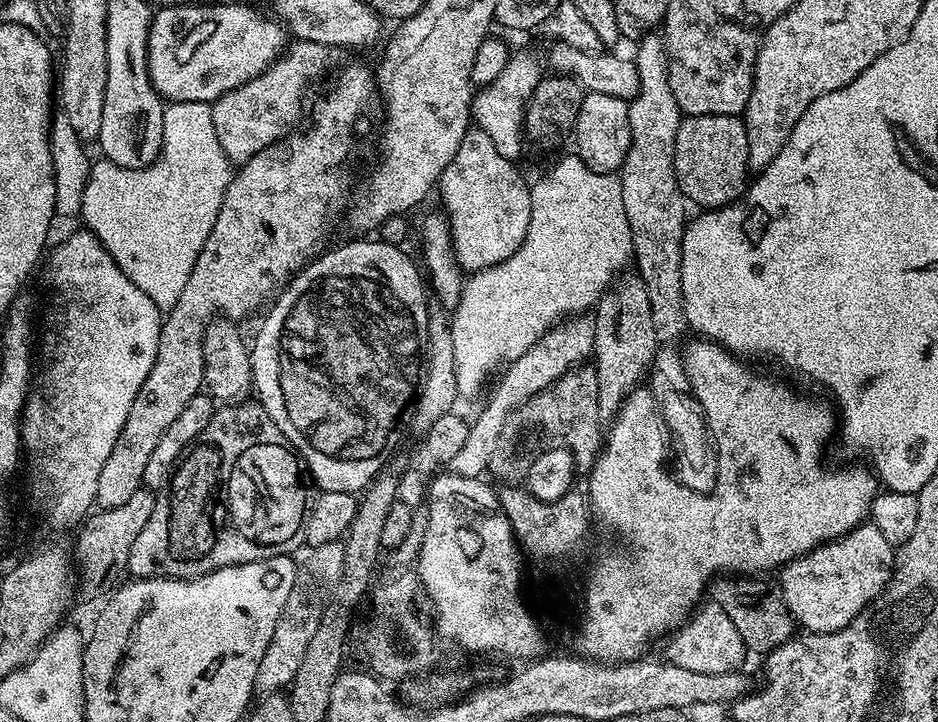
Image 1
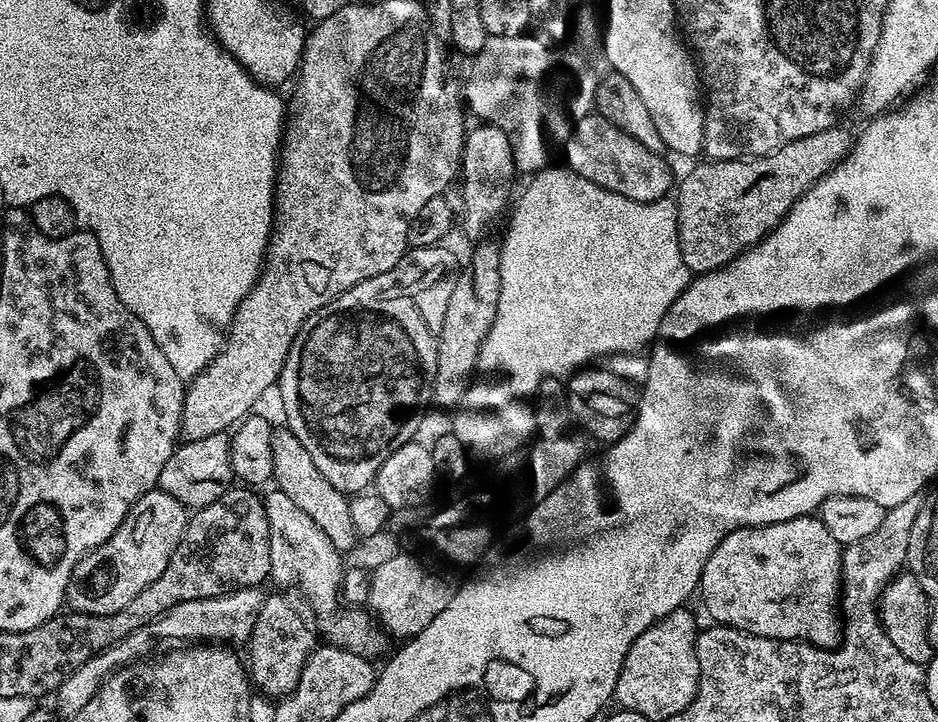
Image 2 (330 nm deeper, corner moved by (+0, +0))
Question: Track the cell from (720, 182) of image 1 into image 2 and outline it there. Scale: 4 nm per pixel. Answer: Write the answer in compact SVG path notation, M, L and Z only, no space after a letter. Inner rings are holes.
M844 126L827 128L818 134L786 142L786 146L765 156L754 156L747 160L705 159L704 164L690 169L681 180L679 177L674 192L678 214L678 250L682 250L682 262L686 262L689 273L713 272L770 234L770 230L778 227L794 202L798 202L798 198L810 186L814 186L818 178L825 176L833 166L846 158L853 139L853 133L848 133Z

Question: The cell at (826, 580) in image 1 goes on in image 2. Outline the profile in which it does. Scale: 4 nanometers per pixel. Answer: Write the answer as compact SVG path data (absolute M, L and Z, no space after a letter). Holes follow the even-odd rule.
M816 514L757 528L739 528L726 534L710 554L710 562L702 570L698 596L704 599L711 619L727 628L775 640L802 640L815 648L835 648L842 639L842 616L838 611L841 551L841 544Z

